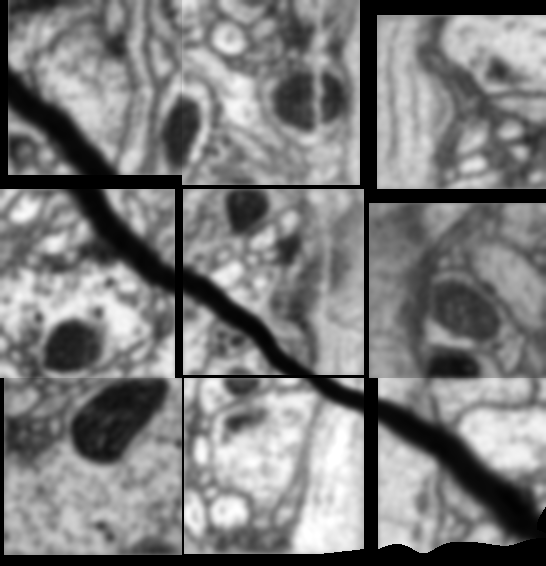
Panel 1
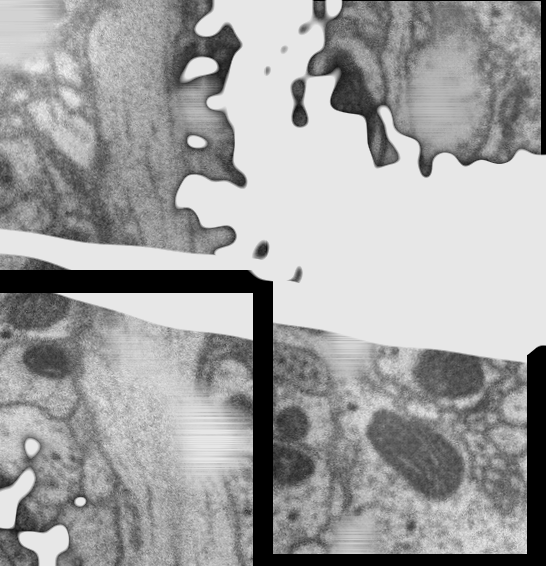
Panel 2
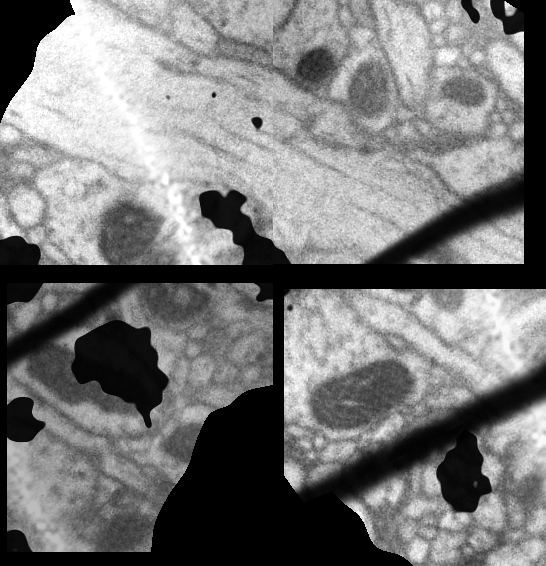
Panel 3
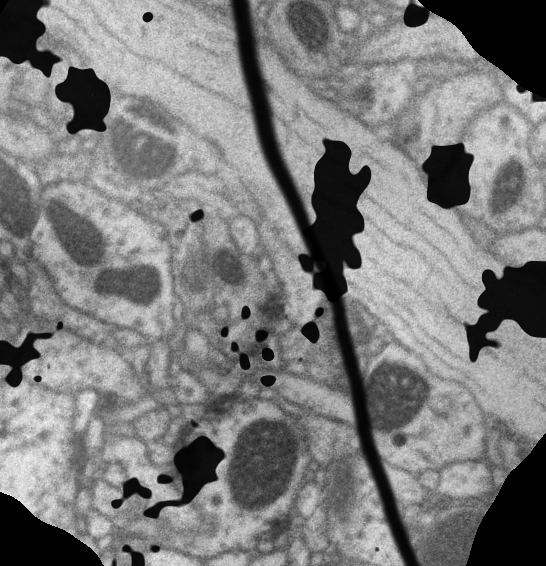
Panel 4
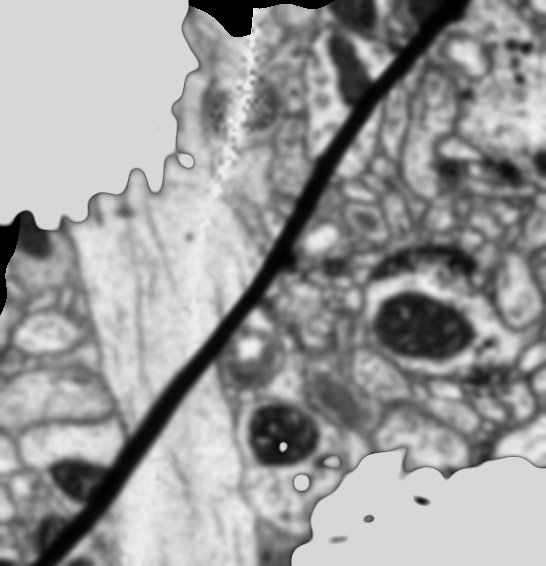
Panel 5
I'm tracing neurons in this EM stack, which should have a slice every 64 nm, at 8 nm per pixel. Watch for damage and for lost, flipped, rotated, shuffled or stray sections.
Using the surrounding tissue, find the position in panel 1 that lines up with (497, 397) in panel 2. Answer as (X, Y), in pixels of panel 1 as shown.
(30, 373)

